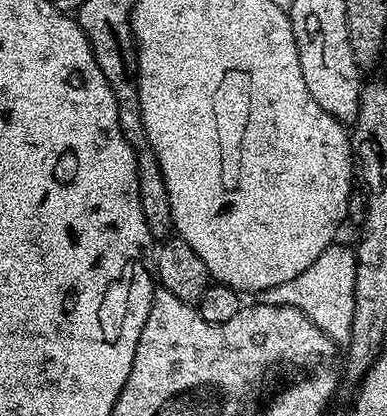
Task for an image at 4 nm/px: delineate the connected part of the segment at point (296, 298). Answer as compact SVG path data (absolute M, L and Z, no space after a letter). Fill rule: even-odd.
M335 244L329 246L324 252L320 252L320 256L316 256L316 261L304 272L300 272L300 276L296 276L293 280L288 280L271 290L261 291L260 301L269 306L291 306L296 308L304 316L308 316L308 320L312 320L312 324L316 324L316 328L320 328L320 332L324 332L324 336L328 336L331 342L345 344L350 340L350 317L354 311L355 288L356 264L352 260L351 247Z

